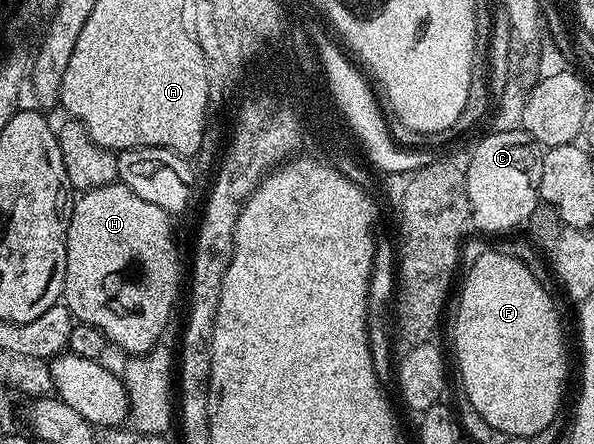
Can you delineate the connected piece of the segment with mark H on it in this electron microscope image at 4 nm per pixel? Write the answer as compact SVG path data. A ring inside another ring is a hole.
M106 184L100 188L90 188L78 197L80 200L70 205L67 220L67 265L65 266L65 282L63 283L62 303L66 304L71 315L80 324L88 324L107 337L112 345L124 348L127 354L147 353L164 338L163 331L171 320L171 311L175 308L175 299L179 296L179 252L175 249L175 232L171 229L172 213L161 210L161 206L153 206L153 202L145 202L145 198L137 198L129 186Z

